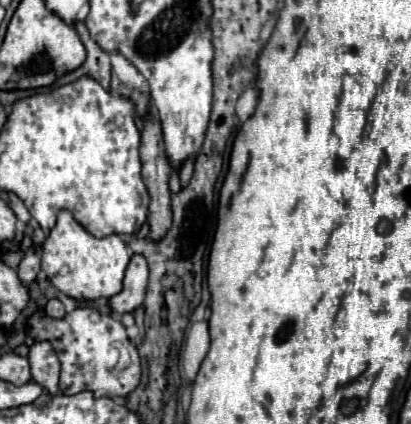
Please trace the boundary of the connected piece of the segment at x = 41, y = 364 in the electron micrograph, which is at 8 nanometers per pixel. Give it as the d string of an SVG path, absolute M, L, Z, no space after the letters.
M35 342L29 348L27 360L31 364L31 380L35 384L41 384L45 392L53 392L53 396L59 392L59 360L55 350L49 342Z

